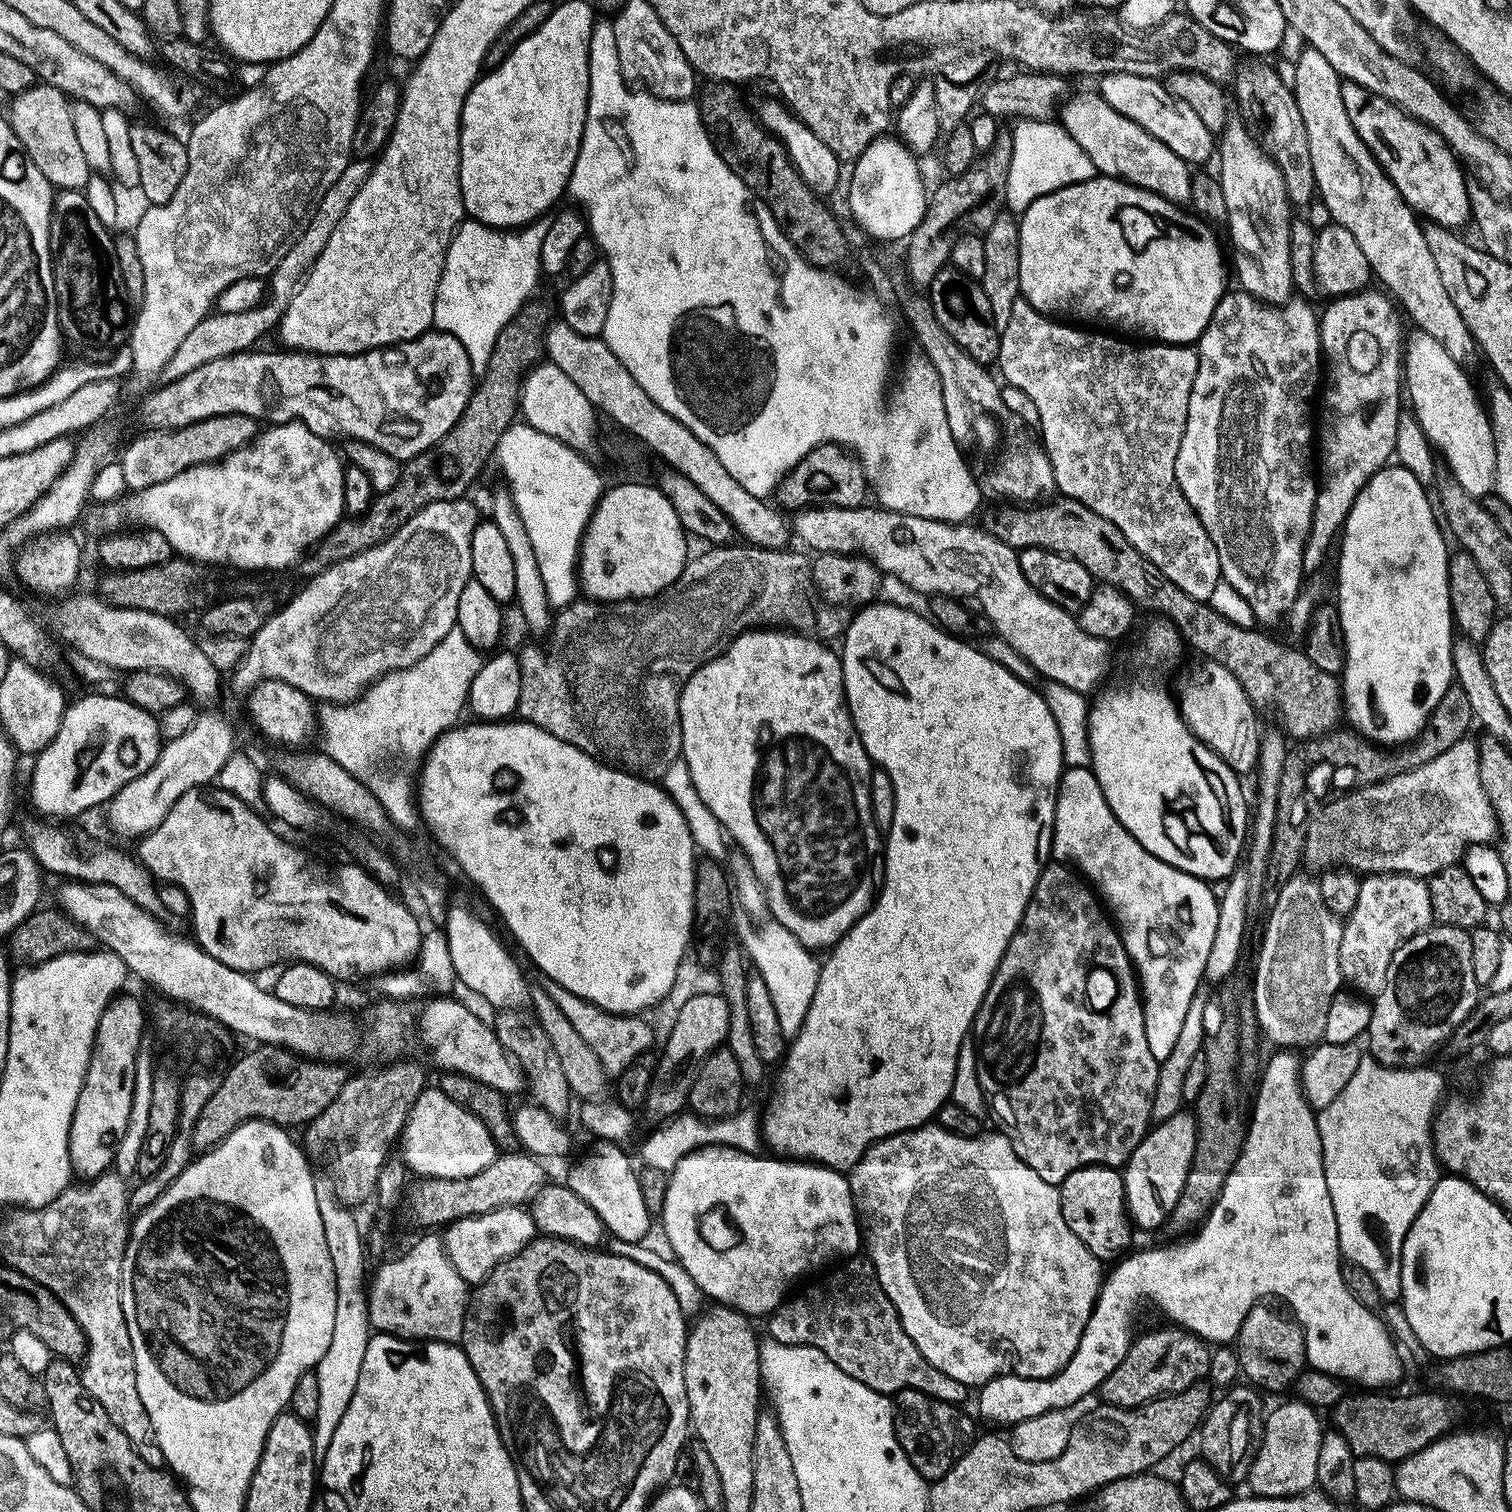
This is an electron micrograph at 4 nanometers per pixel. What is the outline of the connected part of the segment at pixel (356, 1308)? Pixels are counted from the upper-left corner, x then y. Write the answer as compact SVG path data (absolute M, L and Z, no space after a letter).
M317 1178L314 1182L314 1190L318 1198L318 1214L322 1214L322 1230L326 1234L326 1250L330 1250L330 1262L334 1266L334 1286L336 1287L336 1301L334 1302L334 1335L330 1337L330 1346L326 1346L326 1354L322 1354L322 1358L315 1366L315 1374L318 1378L318 1391L322 1394L318 1397L318 1414L314 1421L312 1428L312 1441L314 1442L314 1454L317 1461L326 1458L326 1450L330 1446L330 1438L334 1438L334 1430L338 1430L338 1422L342 1422L342 1414L346 1414L346 1406L350 1406L350 1398L354 1398L354 1386L358 1386L358 1370L362 1370L362 1358L366 1358L366 1346L370 1339L370 1325L368 1322L368 1295L366 1293L366 1280L364 1284L364 1260L366 1261L366 1240L362 1235L362 1228L360 1232L360 1224L351 1216L349 1205L344 1204L340 1200L340 1195L334 1190L334 1186L327 1178Z

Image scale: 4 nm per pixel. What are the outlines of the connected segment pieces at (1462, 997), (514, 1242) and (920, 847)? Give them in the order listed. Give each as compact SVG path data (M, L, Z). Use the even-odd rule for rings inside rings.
M1433 923L1431 928L1427 928L1424 932L1414 934L1414 938L1410 938L1406 942L1402 942L1402 946L1398 946L1398 950L1394 950L1394 958L1390 958L1390 966L1386 970L1386 986L1382 986L1382 990L1371 1001L1372 1013L1370 1014L1370 1022L1366 1033L1366 1041L1368 1040L1367 1051L1372 1059L1379 1064L1384 1064L1388 1068L1414 1068L1425 1063L1424 1060L1439 1044L1447 1045L1451 1041L1452 1034L1456 1027L1459 1026L1464 1019L1475 1010L1477 1001L1482 996L1482 986L1474 978L1474 969L1472 959L1470 959L1470 931L1467 928L1459 928L1458 926L1446 926L1445 924Z
M519 1207L455 1220L443 1229L442 1239L444 1252L454 1270L458 1270L458 1274L470 1286L478 1286L504 1260L519 1254L536 1235L536 1223L523 1207Z
M873 602L867 606L861 607L860 612L851 617L848 626L844 630L842 643L844 643L844 652L842 651L842 663L844 666L844 699L848 701L848 709L852 715L854 726L860 735L862 746L866 754L871 758L873 765L878 766L879 771L885 772L894 786L894 818L886 830L886 839L882 844L882 876L884 872L884 881L881 879L878 884L878 891L875 893L872 907L867 914L856 923L851 930L844 935L837 944L833 944L826 958L823 957L820 965L820 977L818 986L814 993L813 1001L810 1002L809 1012L801 1024L801 1028L791 1037L788 1050L784 1054L784 1059L779 1065L780 1073L776 1076L776 1093L768 1100L768 1105L762 1111L762 1140L765 1145L768 1144L773 1148L771 1151L780 1158L791 1158L794 1160L803 1160L814 1164L825 1164L828 1168L837 1170L850 1170L862 1158L862 1154L868 1148L871 1148L877 1140L884 1140L888 1136L893 1136L899 1132L906 1132L910 1128L921 1127L935 1117L937 1110L943 1105L949 1103L956 1077L956 1067L958 1066L958 1054L960 1048L969 1039L972 1022L976 1019L980 1004L984 1000L986 990L994 978L996 968L1000 965L1002 954L1010 942L1010 938L1016 932L1016 927L1020 925L1020 919L1024 917L1026 906L1032 897L1034 886L1040 877L1040 871L1044 865L1049 863L1052 855L1052 827L1054 826L1054 810L1056 809L1056 791L1060 785L1060 777L1064 775L1066 767L1062 758L1062 738L1058 738L1058 726L1054 722L1054 714L1050 714L1050 706L1046 706L1043 695L1036 692L1031 687L1029 681L1020 680L1013 672L1003 668L998 662L986 658L986 654L981 652L979 647L972 648L967 639L951 635L944 631L939 624L933 622L927 615L919 616L912 608L903 608L900 604L880 604Z

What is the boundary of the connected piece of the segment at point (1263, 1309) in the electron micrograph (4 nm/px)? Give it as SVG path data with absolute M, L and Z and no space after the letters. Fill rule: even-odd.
M1261 1302L1253 1304L1252 1309L1246 1314L1242 1326L1236 1331L1234 1349L1237 1358L1240 1360L1240 1371L1246 1377L1249 1376L1251 1383L1257 1389L1268 1392L1280 1392L1283 1388L1291 1389L1299 1378L1300 1373L1305 1371L1306 1357L1304 1354L1304 1331L1295 1320L1289 1318L1283 1311L1275 1312L1272 1308L1267 1308L1267 1303Z

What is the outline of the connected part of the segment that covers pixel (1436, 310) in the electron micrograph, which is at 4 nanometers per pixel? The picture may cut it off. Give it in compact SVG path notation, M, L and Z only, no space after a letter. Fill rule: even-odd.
M1301 47L1300 57L1295 57L1297 82L1294 89L1298 110L1302 110L1302 123L1306 125L1306 142L1310 142L1310 162L1314 165L1314 182L1319 199L1324 199L1324 208L1337 224L1346 226L1350 234L1354 234L1358 246L1362 246L1362 254L1366 254L1366 262L1370 262L1373 277L1381 280L1383 287L1394 297L1395 303L1406 313L1407 319L1417 325L1419 331L1430 334L1438 342L1454 362L1469 366L1478 358L1478 345L1472 337L1472 331L1462 322L1462 314L1458 314L1458 306L1450 302L1450 294L1446 294L1446 286L1442 286L1442 278L1438 275L1438 266L1434 263L1434 254L1430 254L1430 246L1426 246L1424 229L1417 213L1398 194L1398 186L1385 174L1382 166L1374 158L1374 154L1362 142L1358 130L1354 130L1354 122L1350 118L1349 101L1344 101L1342 78L1318 54L1316 48Z

